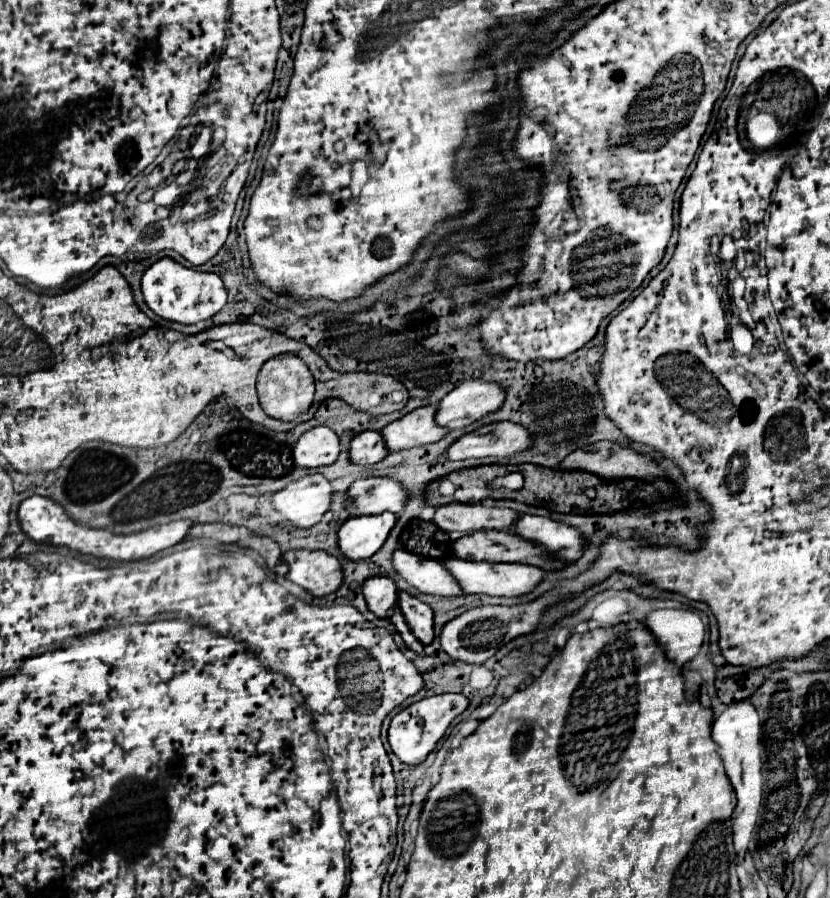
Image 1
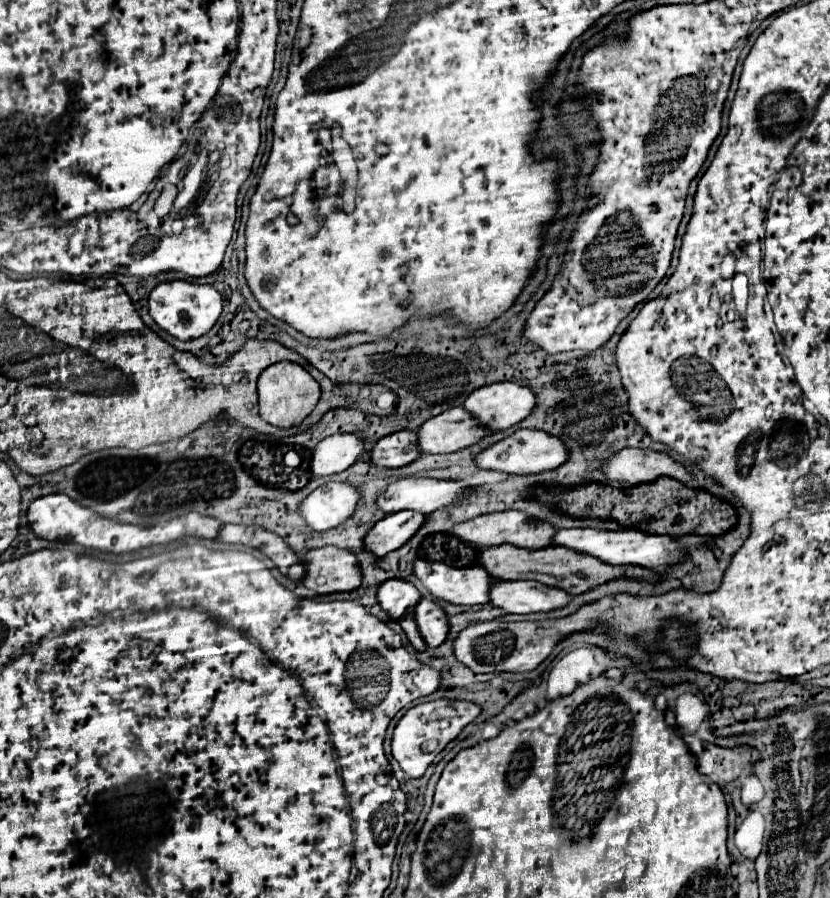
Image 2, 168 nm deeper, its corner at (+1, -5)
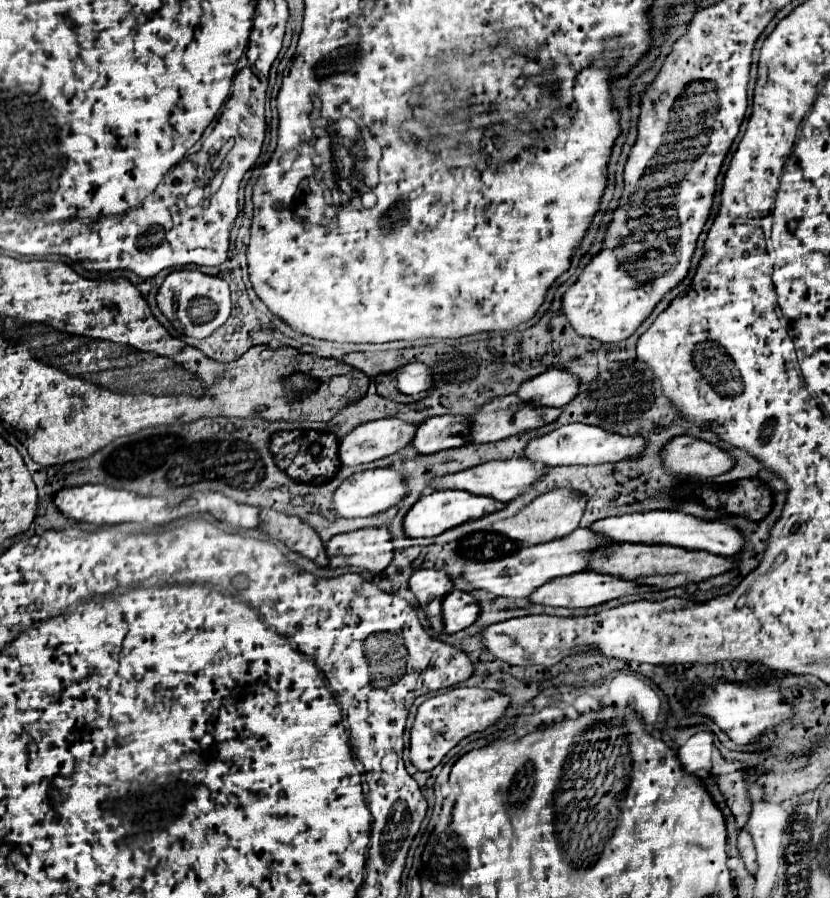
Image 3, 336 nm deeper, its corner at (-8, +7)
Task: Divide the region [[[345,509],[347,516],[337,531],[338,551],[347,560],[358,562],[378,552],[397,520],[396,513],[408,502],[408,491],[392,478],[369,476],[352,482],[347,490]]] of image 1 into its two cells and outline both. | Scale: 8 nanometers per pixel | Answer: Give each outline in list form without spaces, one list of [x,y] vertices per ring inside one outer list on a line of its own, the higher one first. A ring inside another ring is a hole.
[[[369,476],[352,482],[347,490],[345,509],[348,517],[398,513],[408,502],[408,491],[392,478]]]
[[[396,513],[343,518],[337,531],[338,551],[347,560],[358,562],[378,552],[397,520]]]

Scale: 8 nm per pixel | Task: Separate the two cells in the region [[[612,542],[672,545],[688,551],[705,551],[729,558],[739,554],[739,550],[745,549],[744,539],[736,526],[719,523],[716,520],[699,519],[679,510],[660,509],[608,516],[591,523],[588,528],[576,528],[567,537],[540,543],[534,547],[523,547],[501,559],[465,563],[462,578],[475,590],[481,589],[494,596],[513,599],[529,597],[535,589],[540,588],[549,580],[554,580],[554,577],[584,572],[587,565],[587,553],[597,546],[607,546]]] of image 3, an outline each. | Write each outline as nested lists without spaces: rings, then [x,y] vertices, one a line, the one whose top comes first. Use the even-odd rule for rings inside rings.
[[[660,509],[626,515],[608,516],[588,526],[596,535],[614,543],[637,543],[644,545],[672,545],[688,551],[705,551],[713,555],[732,558],[745,549],[744,539],[736,526],[716,520],[699,519],[679,510]]]
[[[576,528],[573,533],[561,539],[540,543],[534,547],[523,547],[507,557],[477,561],[463,565],[462,578],[475,590],[483,590],[494,596],[523,598],[531,596],[535,589],[540,588],[554,577],[571,576],[573,573],[584,572],[587,565],[587,553],[597,546],[612,544],[606,537],[596,535],[588,528]]]

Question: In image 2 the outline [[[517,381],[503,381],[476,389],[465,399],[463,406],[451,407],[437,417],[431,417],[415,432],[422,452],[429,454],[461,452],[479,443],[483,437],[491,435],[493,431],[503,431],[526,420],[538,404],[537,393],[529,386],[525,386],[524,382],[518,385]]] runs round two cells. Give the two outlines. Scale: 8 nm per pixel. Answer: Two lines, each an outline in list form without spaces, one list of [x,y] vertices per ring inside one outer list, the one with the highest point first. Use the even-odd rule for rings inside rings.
[[[503,381],[476,389],[465,399],[463,407],[493,431],[514,427],[530,417],[538,404],[537,393],[524,382],[518,385],[517,381]]]
[[[457,406],[431,417],[415,433],[423,453],[452,454],[479,443],[492,432],[465,407]]]

